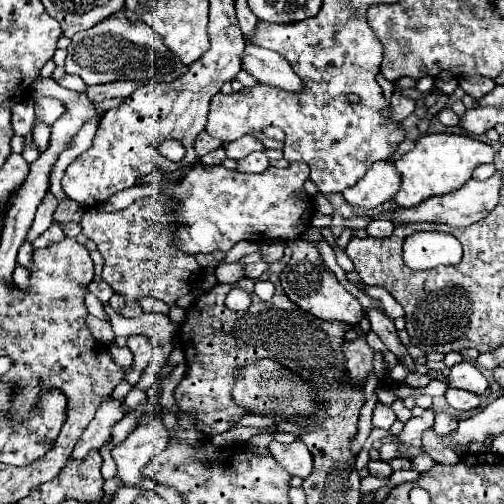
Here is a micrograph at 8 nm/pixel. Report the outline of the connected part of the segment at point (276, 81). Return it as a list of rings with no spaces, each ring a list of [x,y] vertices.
[[[255,44],[245,46],[243,68],[267,86],[275,86],[289,92],[301,92],[305,88],[303,80],[293,72],[291,64],[281,54]]]

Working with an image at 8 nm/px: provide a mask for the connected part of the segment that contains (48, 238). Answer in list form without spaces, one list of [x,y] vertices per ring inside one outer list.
[[[53,222],[37,240],[33,240],[33,248],[45,248],[49,244],[55,244],[59,240],[65,238],[65,232],[63,232],[63,226],[59,222]]]

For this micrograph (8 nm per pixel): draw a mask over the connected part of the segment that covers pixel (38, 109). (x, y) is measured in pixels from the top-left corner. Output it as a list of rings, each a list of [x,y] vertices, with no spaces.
[[[35,98],[35,114],[37,120],[45,122],[47,126],[53,126],[55,120],[63,114],[63,104],[55,98]]]

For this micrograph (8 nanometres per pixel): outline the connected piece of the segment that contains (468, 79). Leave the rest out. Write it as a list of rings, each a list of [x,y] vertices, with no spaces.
[[[461,76],[459,86],[465,90],[465,94],[469,94],[473,98],[481,98],[481,96],[489,94],[497,84],[483,76]]]

